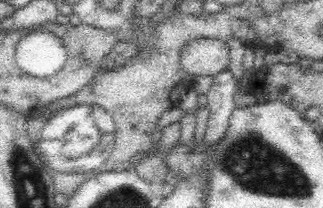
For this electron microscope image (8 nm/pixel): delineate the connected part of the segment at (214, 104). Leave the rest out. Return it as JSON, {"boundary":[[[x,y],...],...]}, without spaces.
{"boundary":[[[226,69],[226,71],[222,71],[214,77],[212,87],[206,93],[208,111],[210,111],[208,131],[204,135],[204,145],[206,147],[212,147],[214,143],[218,143],[224,137],[224,133],[230,125],[232,111],[236,107],[234,95],[236,95],[236,77],[230,69]]]}

